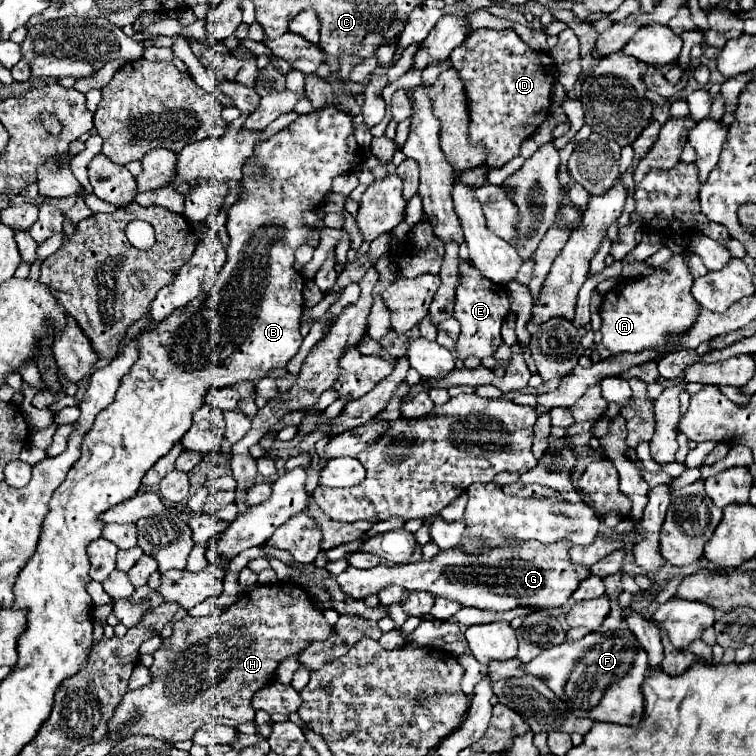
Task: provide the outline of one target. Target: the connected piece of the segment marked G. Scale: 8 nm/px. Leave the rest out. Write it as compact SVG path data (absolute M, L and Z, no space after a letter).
M567 540L557 544L541 544L541 542L523 542L521 546L505 546L487 550L485 554L463 554L457 548L439 552L431 562L415 562L403 566L375 566L369 570L357 570L349 566L335 580L339 588L351 596L353 600L363 600L369 594L377 594L381 588L395 584L405 590L423 590L433 596L441 596L447 600L455 600L461 606L473 606L493 612L513 610L517 606L533 606L539 610L551 610L563 606L569 596L577 590L579 582L587 578L591 572L585 566L569 562Z

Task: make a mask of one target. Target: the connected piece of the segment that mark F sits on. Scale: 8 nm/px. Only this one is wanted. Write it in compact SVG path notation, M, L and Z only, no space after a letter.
M627 628L597 634L591 632L581 640L565 640L559 646L543 650L529 664L523 664L525 674L543 678L547 686L581 718L595 722L613 722L635 726L643 716L641 684L649 672L647 654Z

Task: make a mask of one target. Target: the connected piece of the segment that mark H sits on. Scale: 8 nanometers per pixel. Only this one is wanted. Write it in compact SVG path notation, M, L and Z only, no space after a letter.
M277 582L271 586L257 586L253 592L243 592L229 610L217 616L185 616L175 622L173 634L165 638L153 654L153 666L149 668L151 682L123 696L111 722L107 724L107 732L121 732L121 736L143 734L175 744L179 740L189 740L195 730L209 720L231 728L237 728L243 722L253 722L255 710L251 706L251 698L273 680L273 672L279 662L301 652L313 640L329 638L329 634L331 626L327 624L323 612L313 606L305 590L295 582Z

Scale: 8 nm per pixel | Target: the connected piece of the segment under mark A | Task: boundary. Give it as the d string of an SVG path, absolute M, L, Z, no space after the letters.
M681 252L681 254L673 254L665 264L661 266L651 266L653 270L647 276L635 276L635 278L625 278L621 280L621 284L617 284L613 290L609 290L603 296L601 308L599 308L599 316L601 316L601 342L593 348L593 352L589 354L591 362L599 362L611 356L619 356L623 352L643 352L643 350L655 350L657 358L669 354L667 350L667 338L671 334L683 334L683 330L687 330L687 326L691 326L691 322L695 322L695 318L699 316L699 304L695 302L695 298L691 296L691 284L693 284L693 276L691 270L687 266L691 252Z

